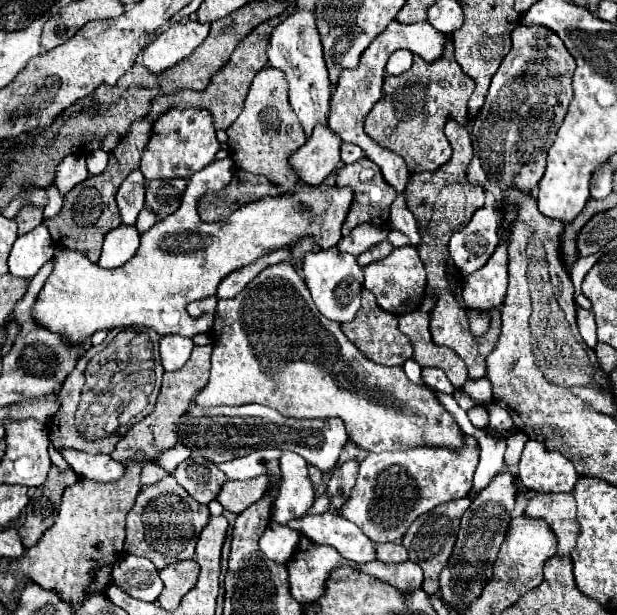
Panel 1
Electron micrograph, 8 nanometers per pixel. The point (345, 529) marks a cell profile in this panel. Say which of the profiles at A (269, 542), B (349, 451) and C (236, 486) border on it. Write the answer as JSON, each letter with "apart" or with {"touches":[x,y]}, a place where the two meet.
{"A":{"touches":[293,529]},"B":"apart","C":"apart"}

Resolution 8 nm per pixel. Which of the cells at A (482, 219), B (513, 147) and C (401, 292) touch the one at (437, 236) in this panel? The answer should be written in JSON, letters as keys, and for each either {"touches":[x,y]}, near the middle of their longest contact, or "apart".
{"A":{"touches":[450,238]},"B":{"touches":[470,163]},"C":{"touches":[424,268]}}

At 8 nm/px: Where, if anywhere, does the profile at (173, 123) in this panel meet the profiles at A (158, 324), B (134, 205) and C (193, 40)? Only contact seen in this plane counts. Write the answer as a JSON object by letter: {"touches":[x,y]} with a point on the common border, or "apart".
{"A":{"touches":[200,169]},"B":{"touches":[142,174]},"C":"apart"}

